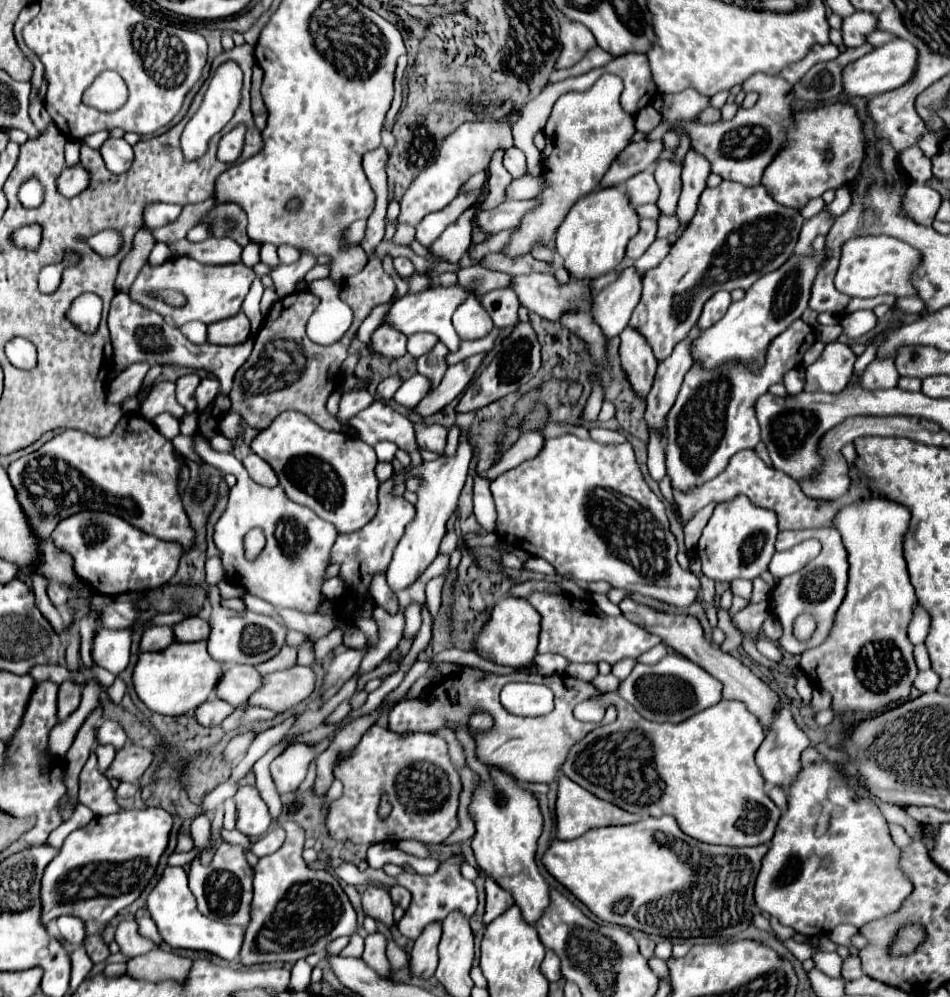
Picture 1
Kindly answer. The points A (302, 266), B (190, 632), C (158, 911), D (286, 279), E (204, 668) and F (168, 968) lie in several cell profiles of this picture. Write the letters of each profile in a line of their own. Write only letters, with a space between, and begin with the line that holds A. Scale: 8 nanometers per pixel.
A D
B
C
E
F

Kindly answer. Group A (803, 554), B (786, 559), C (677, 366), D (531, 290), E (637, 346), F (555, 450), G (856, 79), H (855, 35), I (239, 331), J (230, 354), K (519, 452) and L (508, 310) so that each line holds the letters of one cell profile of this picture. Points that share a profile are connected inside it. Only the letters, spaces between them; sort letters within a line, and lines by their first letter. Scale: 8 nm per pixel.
A B
C
D
E
F
G
H
I
J
K
L

